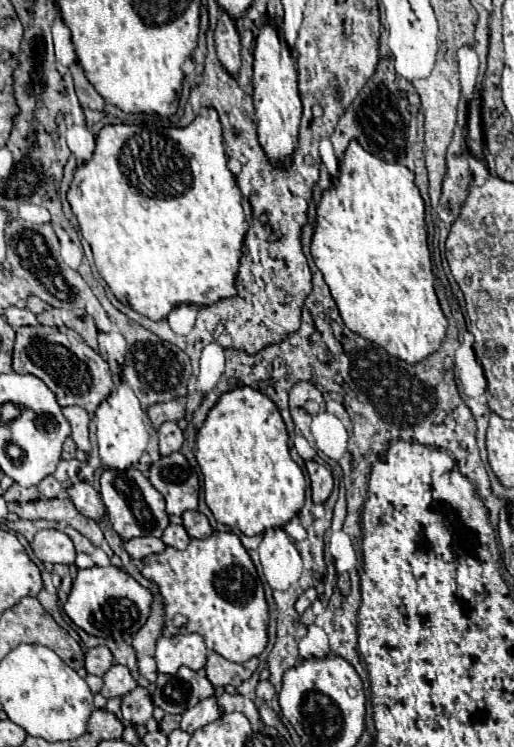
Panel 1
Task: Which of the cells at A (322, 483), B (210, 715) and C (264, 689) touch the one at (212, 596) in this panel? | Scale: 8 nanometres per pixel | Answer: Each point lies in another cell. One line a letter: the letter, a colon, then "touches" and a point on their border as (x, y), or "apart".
A: apart
B: apart
C: apart

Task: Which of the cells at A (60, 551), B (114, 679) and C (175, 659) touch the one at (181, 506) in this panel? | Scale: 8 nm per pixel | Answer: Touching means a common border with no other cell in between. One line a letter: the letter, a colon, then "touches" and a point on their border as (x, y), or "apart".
A: apart
B: apart
C: apart

